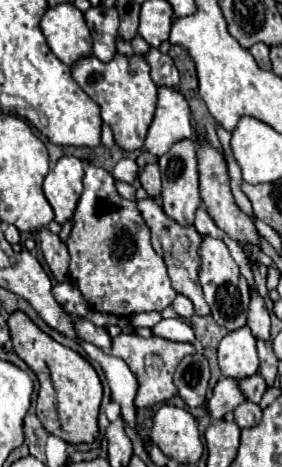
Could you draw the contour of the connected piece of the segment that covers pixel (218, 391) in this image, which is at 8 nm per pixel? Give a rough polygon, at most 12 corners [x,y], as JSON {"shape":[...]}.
{"shape":[[220,378],[208,402],[212,418],[222,418],[244,402],[238,380]]}

